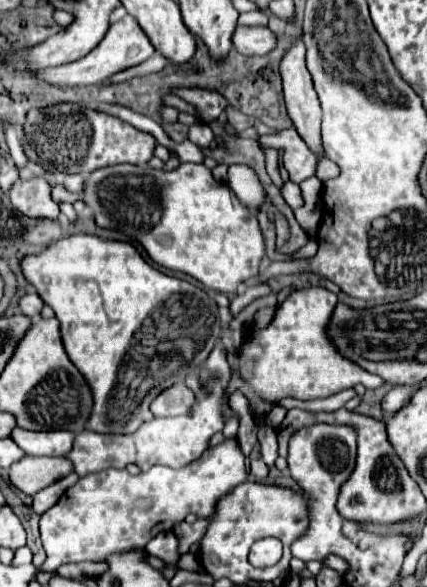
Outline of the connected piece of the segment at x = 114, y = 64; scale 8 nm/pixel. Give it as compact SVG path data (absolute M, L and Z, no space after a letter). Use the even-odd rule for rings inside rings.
M124 16L122 20L110 24L106 36L102 38L102 42L84 58L70 62L70 64L62 64L58 68L44 68L36 74L38 80L58 86L58 88L76 88L76 86L92 86L92 84L102 84L106 78L110 78L112 74L126 70L130 66L136 66L140 62L144 62L146 58L150 58L154 54L154 46L150 44L148 36L142 32L140 24L132 18L132 16Z

